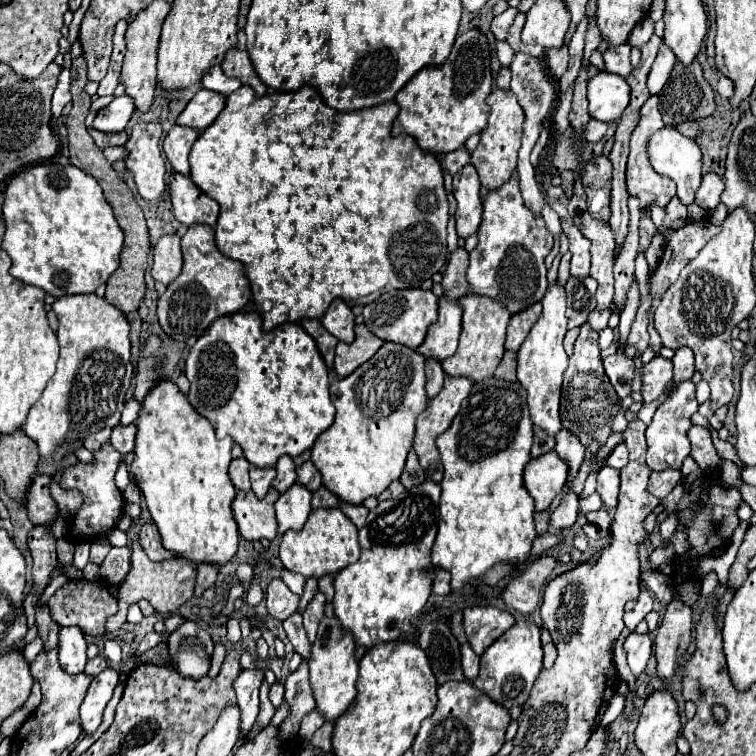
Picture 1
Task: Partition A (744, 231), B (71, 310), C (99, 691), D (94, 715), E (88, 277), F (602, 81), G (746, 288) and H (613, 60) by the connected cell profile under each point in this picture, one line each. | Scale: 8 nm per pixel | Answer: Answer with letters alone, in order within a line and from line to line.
A G
B
C D
E
F
H

